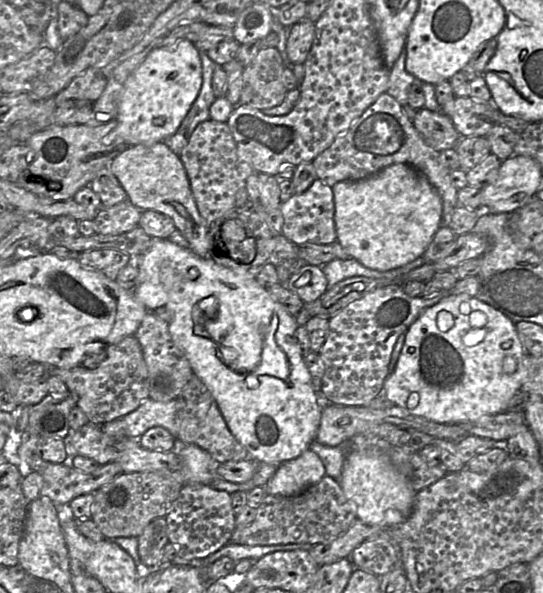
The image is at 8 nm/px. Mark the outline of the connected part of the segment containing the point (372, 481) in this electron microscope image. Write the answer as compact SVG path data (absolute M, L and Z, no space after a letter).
M367 451L346 454L339 485L347 500L356 508L356 520L370 526L403 523L412 513L417 493L411 481L387 461L385 455Z

